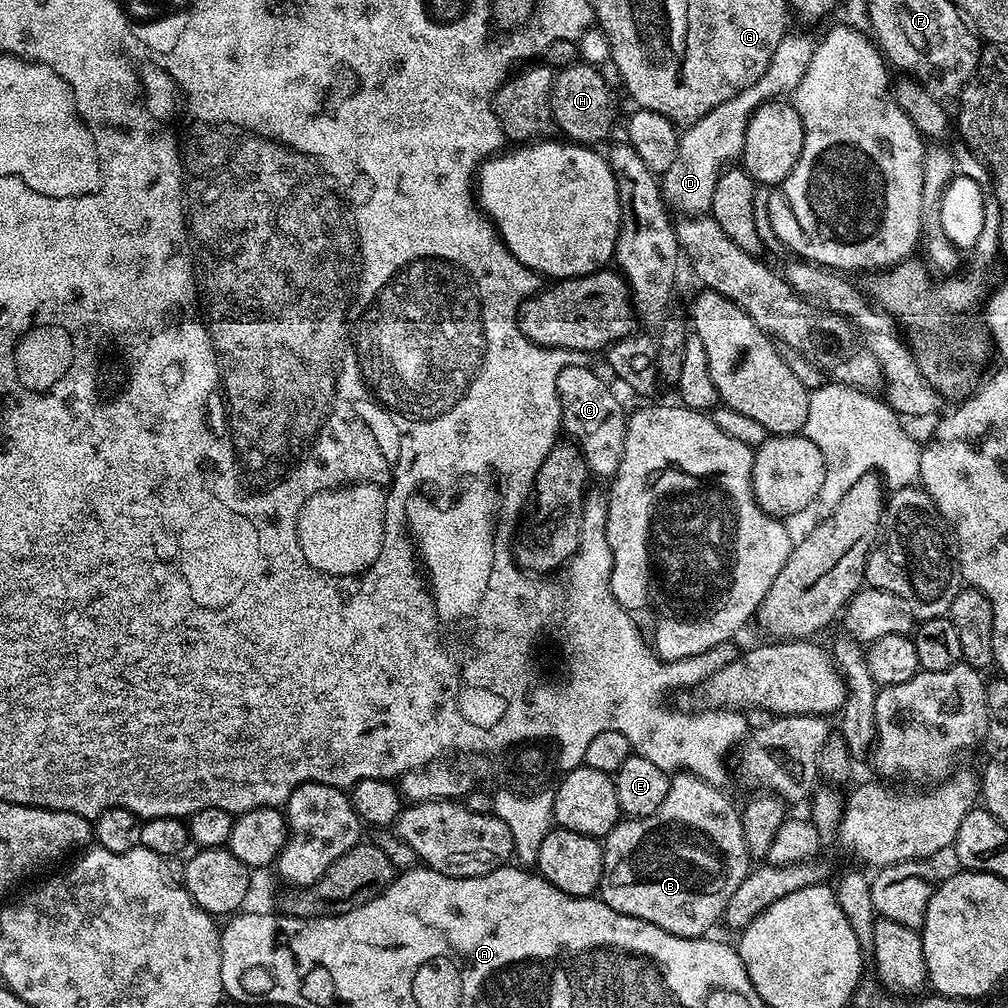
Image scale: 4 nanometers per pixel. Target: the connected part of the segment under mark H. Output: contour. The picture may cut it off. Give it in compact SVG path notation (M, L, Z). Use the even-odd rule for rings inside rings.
M582 60L559 67L553 75L551 86L551 112L555 127L573 143L586 146L598 144L604 139L612 124L610 92L603 76L595 65Z

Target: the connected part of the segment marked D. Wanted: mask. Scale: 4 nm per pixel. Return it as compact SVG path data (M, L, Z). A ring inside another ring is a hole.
M784 35L758 82L746 86L746 90L734 98L722 102L722 106L714 106L714 110L707 112L700 120L691 121L680 132L678 154L674 162L670 162L670 170L662 174L662 196L671 207L673 204L680 214L704 214L711 209L714 186L721 172L733 161L730 159L743 153L744 131L749 117L764 101L783 97L783 92L795 93L798 82L802 82L802 74L806 74L810 66L813 47L814 40L808 36Z

